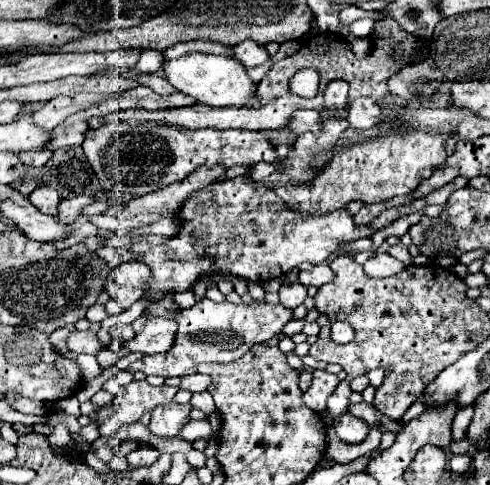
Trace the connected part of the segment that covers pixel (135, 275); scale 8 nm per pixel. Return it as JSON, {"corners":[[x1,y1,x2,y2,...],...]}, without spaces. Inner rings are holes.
{"corners":[[125,262,117,266,109,276,109,296,123,308,129,308,145,294,143,282,151,276,149,268,141,262]]}

